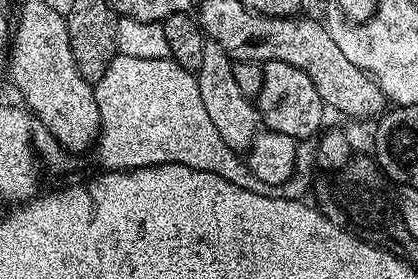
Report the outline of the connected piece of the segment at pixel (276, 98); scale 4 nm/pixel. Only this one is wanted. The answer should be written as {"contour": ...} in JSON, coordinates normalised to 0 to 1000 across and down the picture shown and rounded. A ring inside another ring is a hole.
{"contour":[[[641,219],[632,233],[629,323],[610,351],[610,384],[620,405],[620,430],[646,473],[687,480],[713,509],[756,491],[770,455],[768,427],[782,412],[782,391],[763,351],[763,323],[744,280],[725,251],[706,237],[687,237],[687,222]]]}

